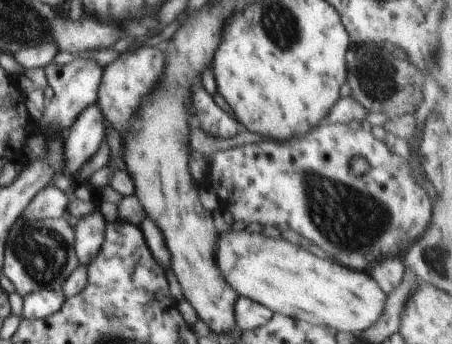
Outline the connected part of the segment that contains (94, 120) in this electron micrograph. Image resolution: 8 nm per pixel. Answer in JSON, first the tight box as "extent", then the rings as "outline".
{"extent":[65,104,106,177],"outline":[[[97,104],[84,108],[75,119],[74,125],[69,129],[65,137],[65,173],[71,177],[84,163],[86,163],[100,148],[103,139],[106,139],[106,119]]]}

